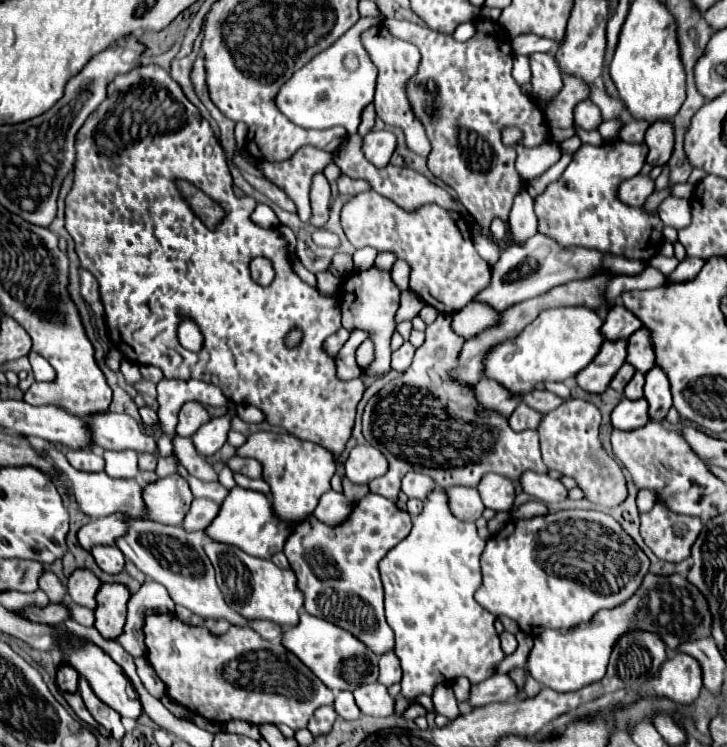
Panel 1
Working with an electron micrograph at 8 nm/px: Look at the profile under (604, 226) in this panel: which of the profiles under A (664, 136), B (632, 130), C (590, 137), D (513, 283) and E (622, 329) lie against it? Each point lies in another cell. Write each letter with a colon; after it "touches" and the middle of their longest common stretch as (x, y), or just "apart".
A: touches (647, 151)
B: touches (629, 142)
C: touches (591, 144)
D: touches (569, 246)
E: apart

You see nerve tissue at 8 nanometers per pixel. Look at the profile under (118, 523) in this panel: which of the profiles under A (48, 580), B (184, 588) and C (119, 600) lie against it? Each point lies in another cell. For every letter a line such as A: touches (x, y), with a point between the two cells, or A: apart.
A: apart
B: touches (124, 533)
C: apart

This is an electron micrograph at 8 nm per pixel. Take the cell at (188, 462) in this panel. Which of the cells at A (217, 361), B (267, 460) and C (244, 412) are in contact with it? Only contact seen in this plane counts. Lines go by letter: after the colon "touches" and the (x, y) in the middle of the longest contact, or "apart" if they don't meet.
A: apart
B: apart
C: apart

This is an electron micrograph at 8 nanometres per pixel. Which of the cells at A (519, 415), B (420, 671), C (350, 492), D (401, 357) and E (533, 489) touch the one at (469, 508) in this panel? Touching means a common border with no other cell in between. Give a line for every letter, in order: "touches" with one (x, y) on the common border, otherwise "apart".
A: apart
B: touches (453, 512)
C: apart
D: apart
E: apart

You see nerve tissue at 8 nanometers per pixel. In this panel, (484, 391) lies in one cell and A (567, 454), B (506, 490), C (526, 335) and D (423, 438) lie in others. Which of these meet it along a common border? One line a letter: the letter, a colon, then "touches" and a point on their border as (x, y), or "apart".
A: apart
B: apart
C: touches (502, 386)
D: touches (486, 408)

